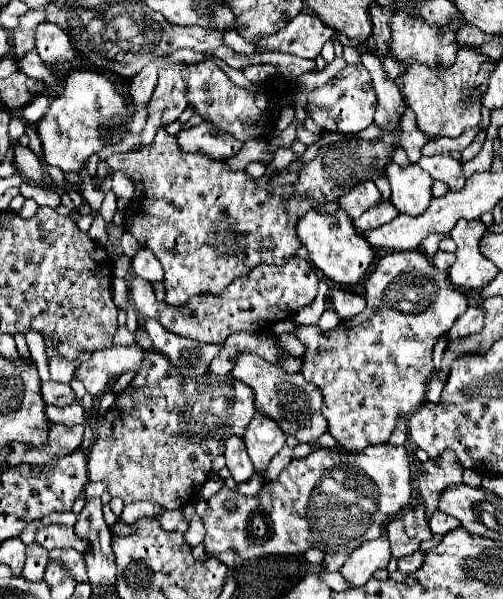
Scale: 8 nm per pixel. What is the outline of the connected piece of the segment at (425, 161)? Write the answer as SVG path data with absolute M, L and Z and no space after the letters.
M438 153L438 155L432 155L432 157L422 157L418 161L418 165L428 171L432 175L432 179L438 179L438 181L444 181L450 185L452 191L458 191L464 187L464 173L462 173L462 165L452 159L450 155L444 155L444 153Z

